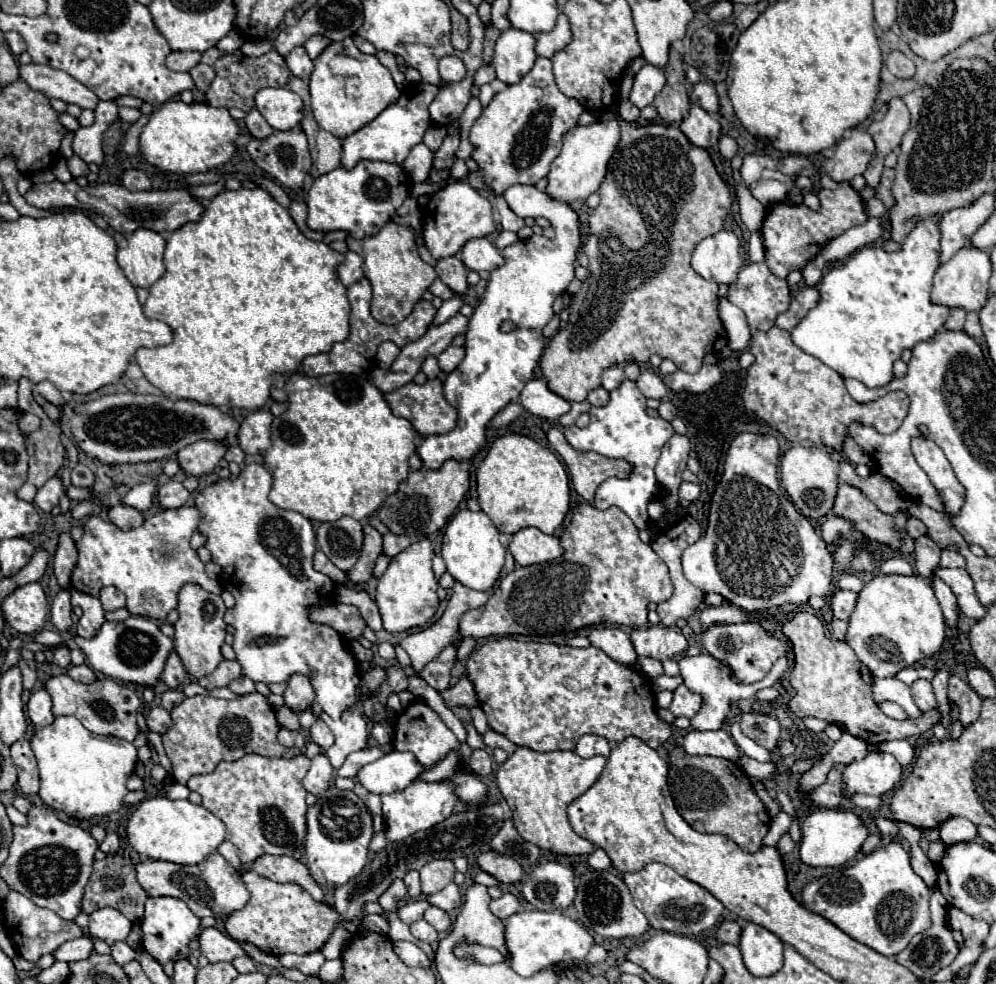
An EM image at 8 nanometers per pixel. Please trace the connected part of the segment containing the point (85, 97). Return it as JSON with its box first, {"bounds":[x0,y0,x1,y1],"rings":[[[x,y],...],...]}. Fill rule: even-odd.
{"bounds":[20,64,100,110],"rings":[[[42,64],[20,66],[20,78],[26,80],[30,88],[46,94],[48,98],[60,98],[68,104],[78,104],[80,108],[94,110],[96,104],[100,102],[98,96],[82,82],[50,66],[42,66]]]}

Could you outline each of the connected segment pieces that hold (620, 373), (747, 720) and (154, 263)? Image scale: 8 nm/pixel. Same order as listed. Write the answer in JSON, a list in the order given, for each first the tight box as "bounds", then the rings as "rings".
[{"bounds":[602,366,624,392],"rings":[[[610,366],[604,370],[602,374],[602,386],[610,392],[614,388],[618,388],[618,384],[624,380],[624,370],[620,366]]]},{"bounds":[740,712,780,752],"rings":[[[744,712],[742,720],[740,720],[740,726],[742,726],[742,732],[746,736],[750,736],[752,740],[756,740],[758,744],[762,744],[764,748],[768,748],[770,752],[776,748],[778,734],[780,734],[780,724],[772,716]]]},{"bounds":[118,228,164,288],"rings":[[[140,228],[128,236],[126,246],[118,248],[118,264],[136,288],[150,288],[164,274],[164,244],[158,232]]]}]

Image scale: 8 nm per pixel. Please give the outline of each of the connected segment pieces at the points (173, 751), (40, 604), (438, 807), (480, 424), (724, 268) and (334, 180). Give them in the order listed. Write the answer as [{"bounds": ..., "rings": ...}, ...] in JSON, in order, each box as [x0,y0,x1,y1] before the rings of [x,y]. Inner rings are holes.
[{"bounds":[162,692,300,784],"rings":[[[258,692],[246,694],[246,696],[238,696],[236,700],[222,700],[222,698],[214,698],[214,696],[194,696],[194,698],[186,698],[182,704],[178,704],[172,712],[172,728],[162,734],[162,742],[164,742],[164,750],[172,762],[172,772],[174,772],[174,780],[180,784],[188,784],[190,776],[196,774],[210,774],[214,772],[214,768],[220,762],[234,762],[240,760],[246,754],[260,754],[260,756],[270,756],[270,758],[294,758],[300,754],[298,748],[286,748],[278,742],[276,734],[280,730],[276,714],[272,710],[272,706],[266,702],[266,698]]]},{"bounds":[2,582,46,634],"rings":[[[38,582],[16,588],[2,602],[2,614],[10,628],[20,634],[36,634],[46,622],[46,594]]]},{"bounds":[382,780,456,842],"rings":[[[414,780],[406,790],[392,792],[382,796],[382,816],[386,822],[386,840],[388,842],[400,842],[414,832],[428,830],[438,822],[444,822],[448,816],[452,816],[456,804],[456,796],[452,792],[452,784],[448,782],[420,782]]]},{"bounds":[418,184,580,470],"rings":[[[514,184],[504,192],[504,200],[518,216],[539,214],[548,218],[556,230],[556,238],[548,240],[544,236],[530,236],[528,240],[520,240],[502,250],[504,264],[492,272],[484,298],[470,318],[464,344],[466,356],[444,380],[444,398],[458,410],[458,424],[446,434],[426,436],[418,448],[424,466],[432,470],[440,468],[448,458],[472,458],[484,446],[486,424],[496,412],[516,400],[524,384],[534,378],[534,368],[544,350],[542,328],[554,316],[554,298],[564,292],[574,278],[574,260],[580,248],[578,214],[568,204],[550,200],[550,196],[536,186]],[[504,320],[512,322],[516,328],[502,332],[500,326]]]},{"bounds":[692,230,740,284],"rings":[[[732,230],[704,238],[692,254],[692,268],[716,284],[732,284],[740,266],[740,240]]]},{"bounds":[306,160,410,240],"rings":[[[360,160],[352,170],[336,168],[314,180],[307,193],[306,224],[308,228],[318,232],[344,230],[358,240],[368,238],[378,234],[378,230],[390,222],[396,212],[396,206],[392,202],[404,202],[408,190],[410,180],[404,178],[404,172],[398,164]]]}]

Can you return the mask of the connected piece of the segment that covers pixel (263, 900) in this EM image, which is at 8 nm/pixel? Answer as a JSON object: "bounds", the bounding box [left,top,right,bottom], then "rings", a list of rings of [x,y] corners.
{"bounds":[226,870,340,956],"rings":[[[254,870],[244,872],[242,880],[250,892],[250,900],[242,910],[232,912],[226,920],[226,932],[234,940],[252,942],[260,950],[274,956],[282,956],[286,952],[302,956],[320,950],[340,922],[334,906],[314,900],[298,884],[278,884],[256,874]]]}

